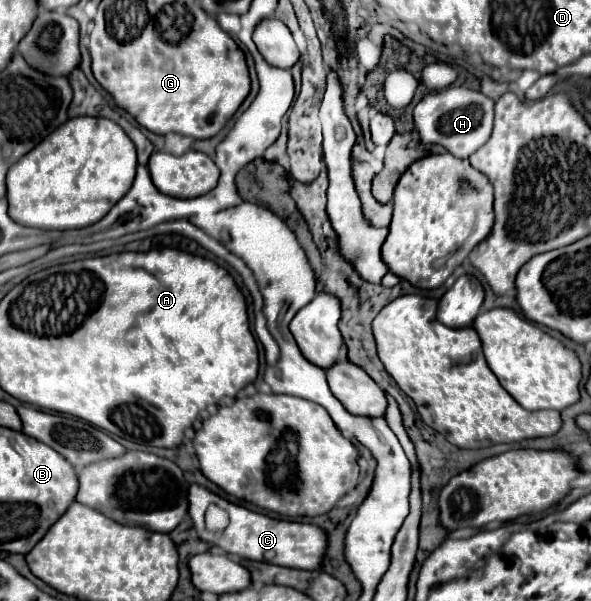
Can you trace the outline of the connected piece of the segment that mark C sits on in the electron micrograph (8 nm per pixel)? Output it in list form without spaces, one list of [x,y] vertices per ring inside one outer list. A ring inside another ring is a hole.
[[[192,485],[188,491],[188,513],[192,517],[194,529],[198,537],[210,545],[218,545],[226,553],[238,555],[250,561],[264,561],[280,567],[294,567],[294,569],[318,569],[318,561],[322,561],[322,549],[326,549],[326,533],[310,523],[298,521],[284,521],[272,519],[268,515],[254,513],[246,507],[228,503],[226,499],[210,493],[200,485]],[[210,503],[226,503],[226,511],[230,515],[230,525],[224,533],[206,533],[204,529],[204,513]]]

